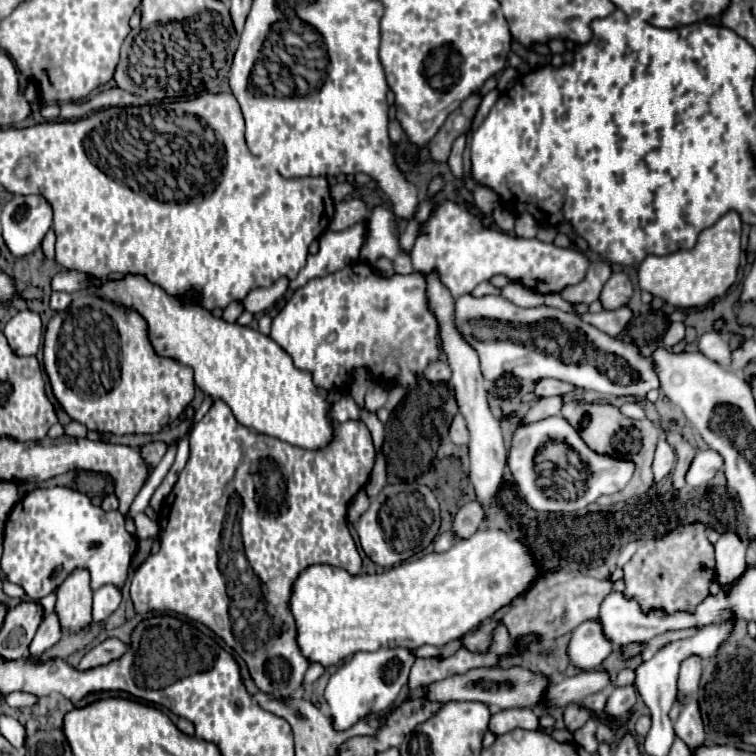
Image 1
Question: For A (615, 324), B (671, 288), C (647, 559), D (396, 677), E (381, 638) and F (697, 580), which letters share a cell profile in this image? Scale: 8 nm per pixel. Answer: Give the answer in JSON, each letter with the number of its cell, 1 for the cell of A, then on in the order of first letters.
{"A":1,"B":2,"C":3,"D":4,"E":5,"F":3}

